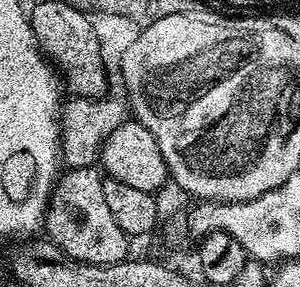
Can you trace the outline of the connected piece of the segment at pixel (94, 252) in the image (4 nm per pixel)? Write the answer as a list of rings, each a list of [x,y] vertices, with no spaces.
[[[93,167],[69,169],[58,176],[45,210],[43,229],[48,240],[76,261],[106,265],[119,263],[130,256],[131,239],[123,227],[115,223],[111,210],[103,199],[102,174]]]

